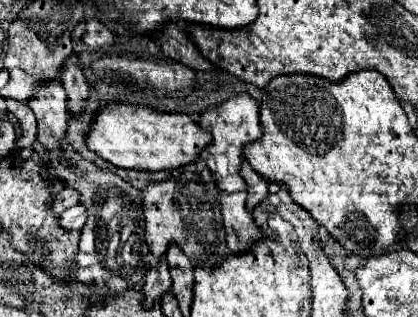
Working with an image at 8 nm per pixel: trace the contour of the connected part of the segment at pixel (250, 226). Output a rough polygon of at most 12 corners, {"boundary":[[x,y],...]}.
{"boundary":[[218,193],[232,253],[262,237],[246,193]]}

